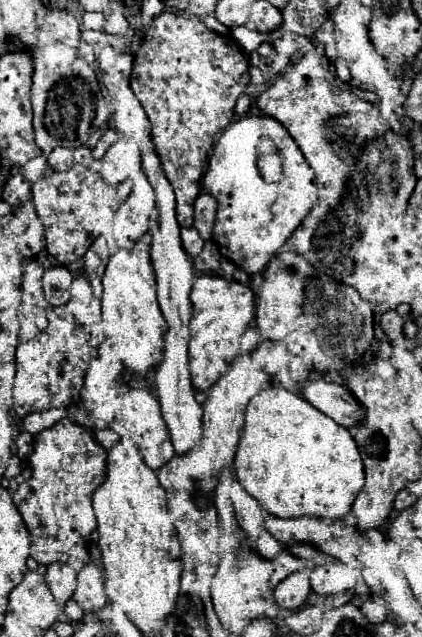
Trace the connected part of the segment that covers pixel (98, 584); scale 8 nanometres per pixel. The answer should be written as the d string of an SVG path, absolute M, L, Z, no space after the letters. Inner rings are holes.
M85 561L85 565L79 567L79 577L77 577L77 585L73 591L73 599L86 612L102 608L107 601L104 581L103 570L93 561Z

